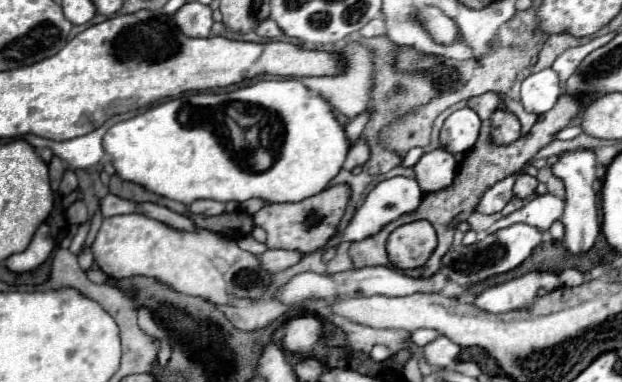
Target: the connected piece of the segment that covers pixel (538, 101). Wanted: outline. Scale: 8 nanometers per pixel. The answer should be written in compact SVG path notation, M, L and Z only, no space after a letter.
M553 68L541 70L535 76L529 76L521 86L521 104L527 112L543 114L551 110L557 98L563 94L559 76Z

